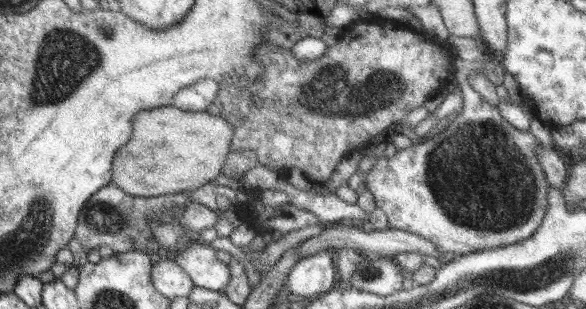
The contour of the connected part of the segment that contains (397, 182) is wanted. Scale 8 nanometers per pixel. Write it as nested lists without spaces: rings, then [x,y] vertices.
[[[456,58],[452,70],[462,94],[462,110],[456,118],[446,128],[438,128],[432,140],[414,140],[410,148],[400,152],[396,150],[392,158],[380,156],[374,168],[364,174],[366,188],[374,196],[376,208],[384,210],[388,228],[402,230],[436,244],[440,248],[438,262],[442,266],[458,256],[528,240],[542,224],[548,208],[548,182],[536,154],[540,144],[530,132],[516,130],[500,118],[498,108],[486,102],[468,84],[468,76],[472,76],[472,62]]]

